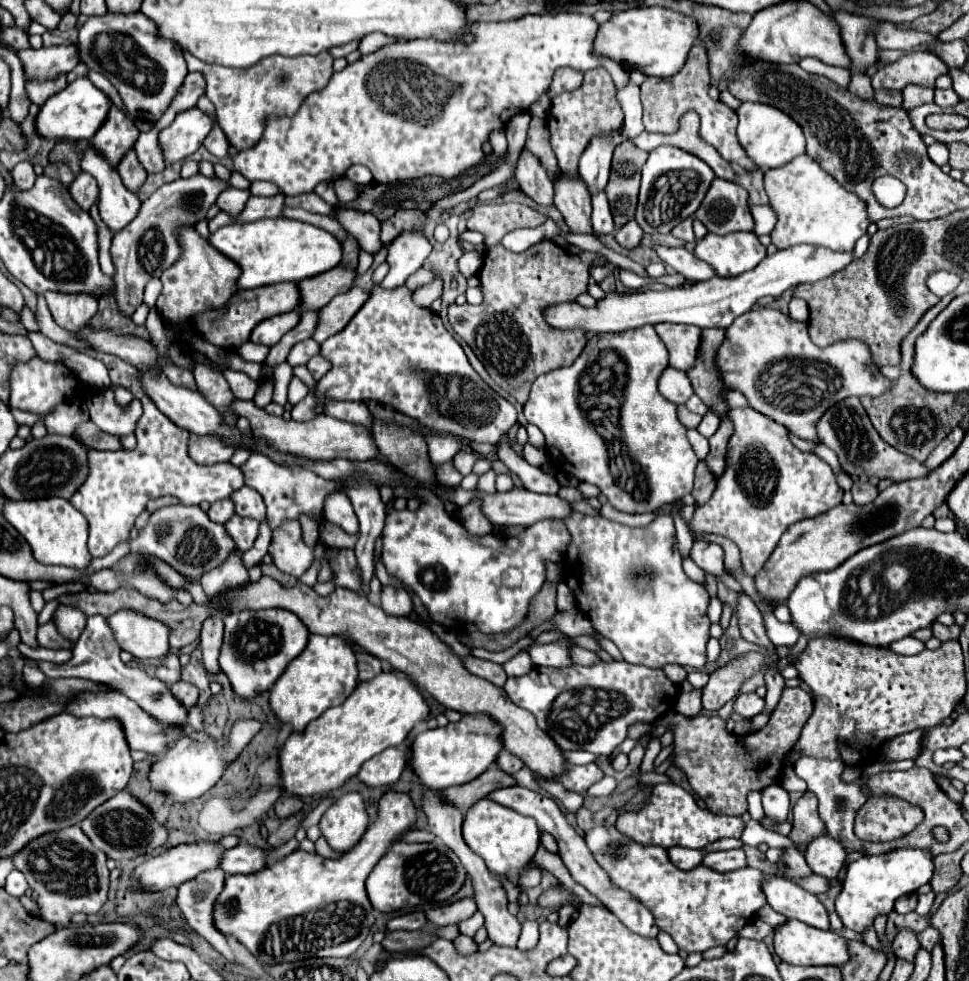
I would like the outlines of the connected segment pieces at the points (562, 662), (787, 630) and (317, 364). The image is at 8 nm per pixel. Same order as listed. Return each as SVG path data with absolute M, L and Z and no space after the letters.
M561 639L549 645L531 645L527 651L531 661L539 667L567 667L571 665L569 649L569 639Z
M765 615L765 627L767 627L767 635L773 641L775 647L781 645L795 645L799 639L799 633L795 629L795 625L791 623L781 623L775 619L775 615Z
M315 355L315 357L311 357L311 361L307 363L307 369L309 369L309 373L313 375L313 379L319 381L319 377L323 377L323 375L331 369L331 363L329 363L325 357Z

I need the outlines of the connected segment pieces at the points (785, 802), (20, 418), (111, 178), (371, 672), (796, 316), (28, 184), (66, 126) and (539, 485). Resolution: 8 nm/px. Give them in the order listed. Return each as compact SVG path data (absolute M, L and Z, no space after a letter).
M781 785L763 789L763 809L767 819L771 819L773 823L783 823L789 813L789 793Z
M11 409L11 413L13 413L13 417L15 417L15 421L19 423L19 425L29 425L29 427L33 427L33 425L39 421L39 417L35 417L33 413L23 413L21 409Z
M91 143L87 145L87 149L81 151L79 165L99 183L99 217L113 233L121 231L137 217L141 207L139 197L123 185L117 169Z
M357 653L357 659L359 659L359 681L371 681L385 669L381 659L377 659L375 655Z
M791 299L791 303L789 303L789 317L793 321L807 321L809 319L807 303L803 303L801 299Z
M23 161L23 163L17 163L15 169L11 171L11 183L13 183L13 189L17 191L27 191L35 185L35 171L33 171L33 165L29 161Z
M81 77L69 83L61 93L53 95L41 107L37 115L37 131L49 139L63 139L63 137L71 141L93 139L97 129L105 123L109 109L111 109L111 99L101 89L97 89L87 77Z
M507 437L501 439L501 449L497 455L521 479L524 487L540 494L557 494L560 489L557 479L551 475L545 475L539 467L533 467L527 461L523 461L505 441Z

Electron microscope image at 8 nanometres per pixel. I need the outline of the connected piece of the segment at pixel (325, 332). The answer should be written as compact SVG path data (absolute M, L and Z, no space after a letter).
M353 287L351 291L337 295L329 305L325 305L319 311L319 325L315 329L313 339L317 343L323 343L331 335L345 329L345 325L351 321L351 317L363 307L367 297L369 297L369 291L363 291L359 287Z

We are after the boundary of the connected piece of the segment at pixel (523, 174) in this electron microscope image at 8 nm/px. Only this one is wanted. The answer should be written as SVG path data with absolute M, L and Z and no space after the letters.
M523 151L515 169L515 177L521 185L521 191L531 197L535 203L549 207L553 205L553 183L547 171L541 167L539 159L535 159L529 151Z

